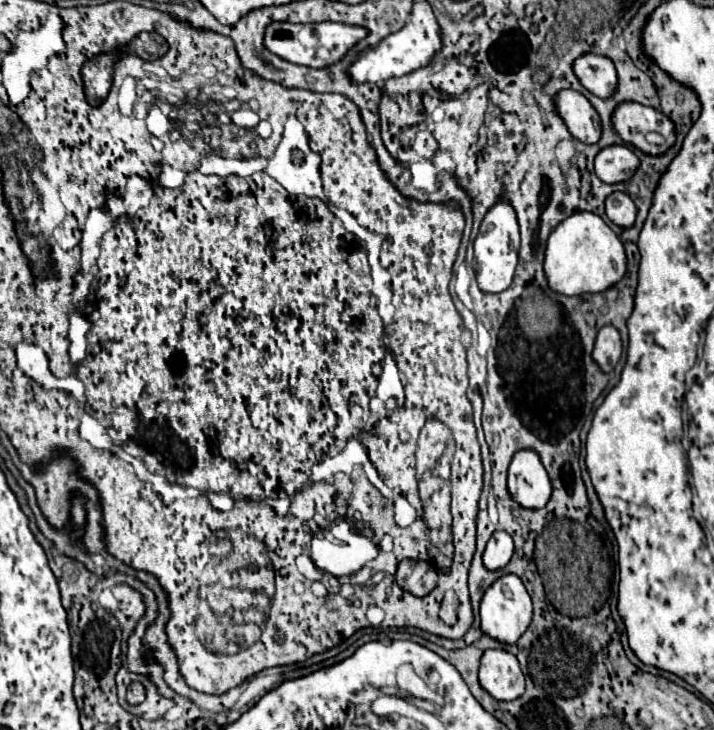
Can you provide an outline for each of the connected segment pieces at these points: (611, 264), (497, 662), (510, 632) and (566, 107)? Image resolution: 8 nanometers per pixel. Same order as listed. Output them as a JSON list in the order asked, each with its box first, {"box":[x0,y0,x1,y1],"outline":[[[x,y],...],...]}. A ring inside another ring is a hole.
[{"box":[545,211,627,295],"outline":[[[579,211],[567,217],[551,233],[545,251],[545,273],[549,287],[561,295],[583,295],[601,293],[611,289],[625,277],[627,257],[623,243],[609,229],[609,225],[595,213]]]},{"box":[479,649,525,701],"outline":[[[489,649],[481,659],[479,681],[487,693],[501,701],[513,701],[525,692],[525,677],[517,657],[503,649]]]},{"box":[481,575,531,645],"outline":[[[505,575],[499,577],[483,595],[481,599],[481,631],[485,635],[489,635],[491,639],[505,643],[505,645],[513,645],[517,643],[517,639],[527,631],[529,623],[531,623],[531,597],[525,589],[525,585],[521,583],[521,579],[517,575]]]},{"box":[557,91,601,145],"outline":[[[559,91],[557,111],[565,121],[569,133],[581,143],[593,145],[601,137],[601,117],[593,105],[577,91]]]}]

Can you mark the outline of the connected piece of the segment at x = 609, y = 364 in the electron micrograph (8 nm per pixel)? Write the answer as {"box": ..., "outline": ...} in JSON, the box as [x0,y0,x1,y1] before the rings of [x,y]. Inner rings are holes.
{"box":[593,325,621,371],"outline":[[[605,325],[595,341],[593,359],[599,363],[603,371],[611,371],[621,357],[621,335],[613,325]]]}

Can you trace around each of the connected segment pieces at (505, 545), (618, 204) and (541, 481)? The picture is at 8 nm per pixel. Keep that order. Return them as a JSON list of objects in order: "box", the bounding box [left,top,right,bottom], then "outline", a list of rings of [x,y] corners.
[{"box":[483,531,513,571],"outline":[[[495,531],[491,535],[491,539],[487,541],[487,547],[485,547],[485,553],[483,553],[483,565],[489,571],[503,569],[509,563],[511,555],[513,555],[511,535],[505,533],[505,531]]]},{"box":[605,193,637,229],"outline":[[[613,193],[611,197],[607,197],[605,211],[611,223],[625,227],[625,229],[633,227],[635,217],[637,217],[637,207],[627,193]]]},{"box":[507,451,551,509],"outline":[[[517,451],[507,475],[507,489],[513,501],[525,509],[545,507],[551,497],[549,475],[533,451]]]}]

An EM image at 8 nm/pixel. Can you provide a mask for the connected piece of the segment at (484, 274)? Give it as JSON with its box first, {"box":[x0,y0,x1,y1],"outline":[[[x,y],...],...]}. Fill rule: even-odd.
{"box":[473,201,519,293],"outline":[[[505,201],[495,203],[479,229],[479,235],[473,243],[475,255],[473,255],[473,271],[477,277],[477,285],[483,293],[501,293],[509,289],[513,275],[515,275],[515,265],[517,265],[517,251],[519,251],[519,225],[517,225],[517,215],[513,207]]]}

